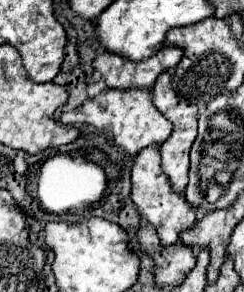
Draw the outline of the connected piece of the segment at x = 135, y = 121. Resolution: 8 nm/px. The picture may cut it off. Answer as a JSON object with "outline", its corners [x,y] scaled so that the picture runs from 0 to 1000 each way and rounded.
{"outline":[[[443,301],[410,315],[385,336],[352,336],[320,370],[254,384],[246,418],[262,432],[320,432],[320,425],[377,425],[402,445],[434,452],[434,466],[475,493],[500,500],[516,527],[557,534],[582,507],[615,493],[664,493],[697,452],[705,425],[664,397],[664,384],[623,349],[623,315],[582,301],[533,301],[533,308],[484,308]]]}

